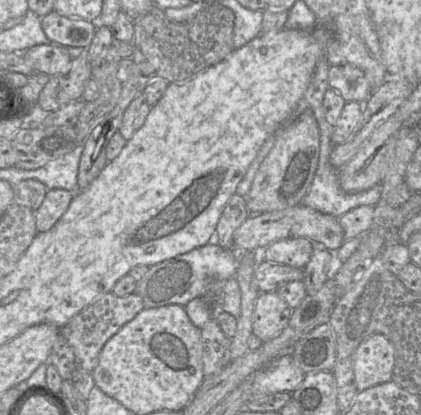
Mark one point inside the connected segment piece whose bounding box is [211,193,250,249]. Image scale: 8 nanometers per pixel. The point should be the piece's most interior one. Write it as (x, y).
(235, 212)

